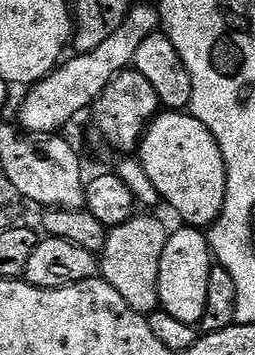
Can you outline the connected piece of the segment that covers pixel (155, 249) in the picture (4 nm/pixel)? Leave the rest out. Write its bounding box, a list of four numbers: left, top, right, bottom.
[99,213,170,316]

